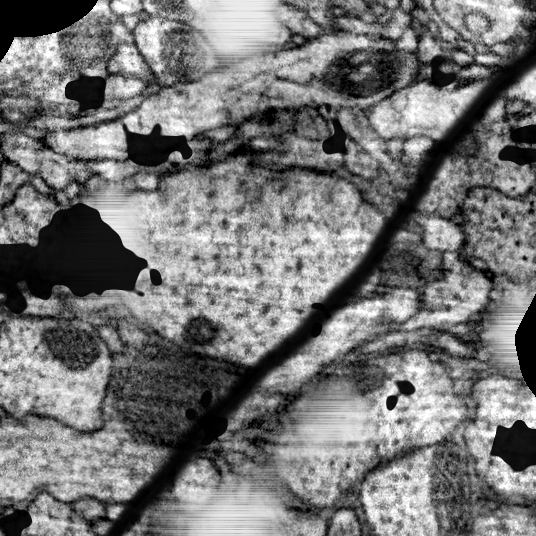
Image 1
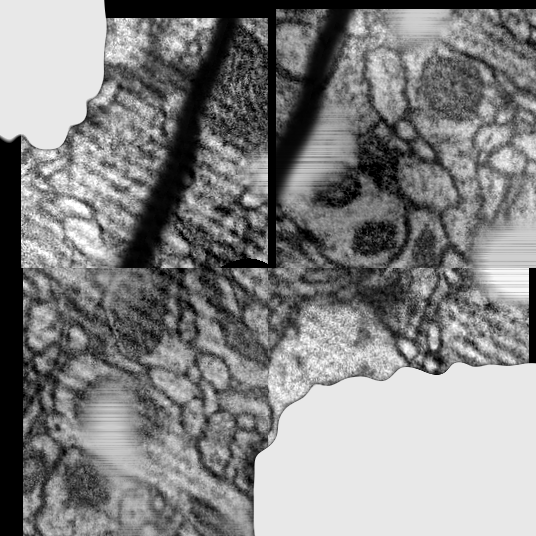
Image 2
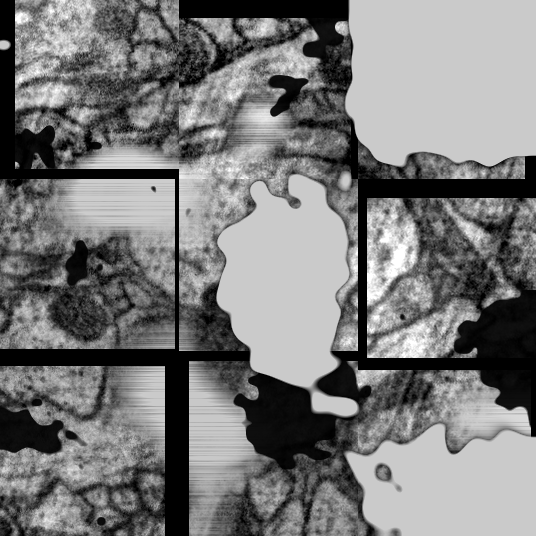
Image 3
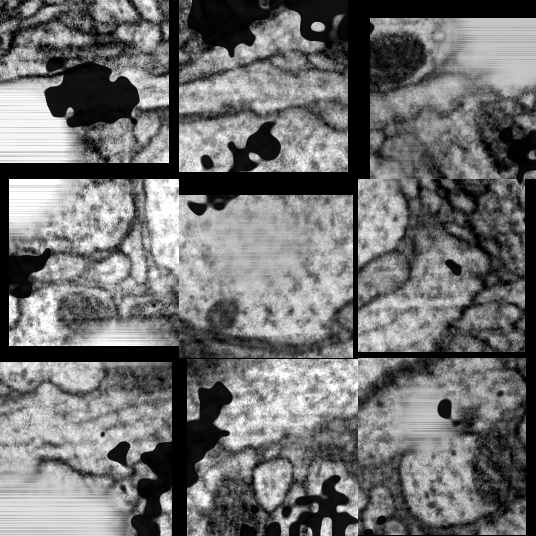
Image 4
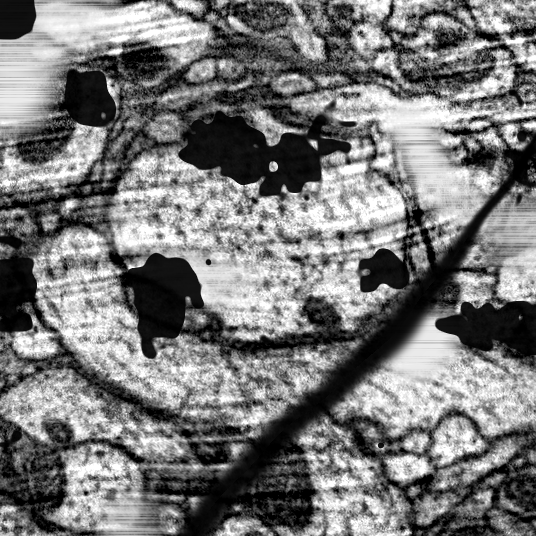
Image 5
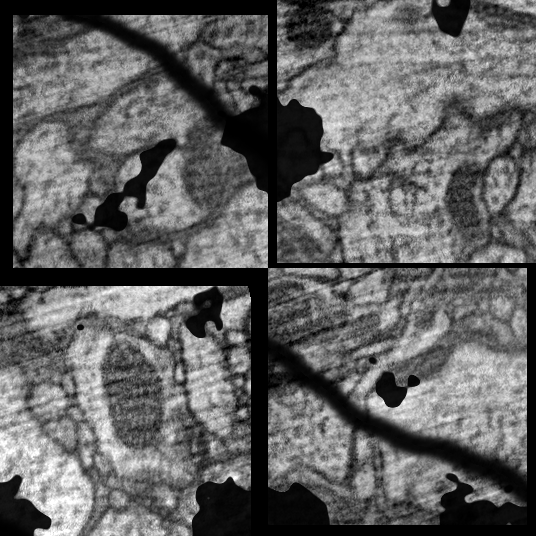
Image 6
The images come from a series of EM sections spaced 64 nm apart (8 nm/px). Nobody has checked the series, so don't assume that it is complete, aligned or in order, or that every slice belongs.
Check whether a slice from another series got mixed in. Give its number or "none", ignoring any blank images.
2

